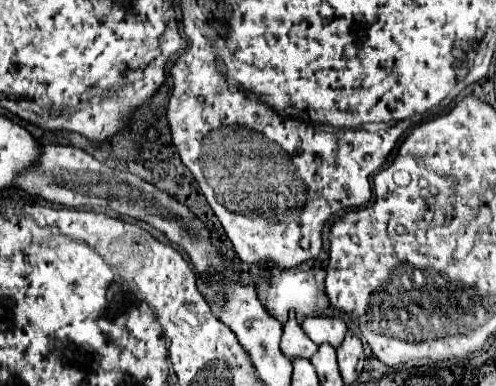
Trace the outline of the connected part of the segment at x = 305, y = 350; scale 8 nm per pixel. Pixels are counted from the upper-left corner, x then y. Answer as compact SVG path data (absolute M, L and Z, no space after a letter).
M289 316L289 322L283 326L283 338L281 338L281 352L289 358L311 358L317 352L319 346L315 346L315 342L311 342L307 338L307 334L303 334L301 326L297 324L295 316Z

